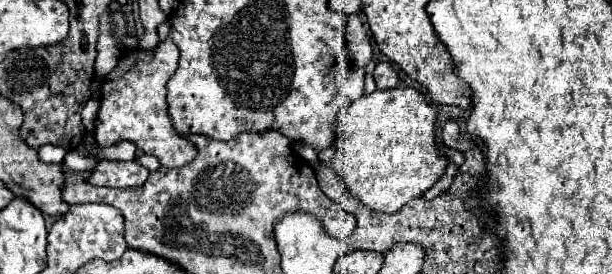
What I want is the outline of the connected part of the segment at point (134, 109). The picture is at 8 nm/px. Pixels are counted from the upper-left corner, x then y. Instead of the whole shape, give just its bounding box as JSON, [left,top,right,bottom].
[95,39,197,167]

